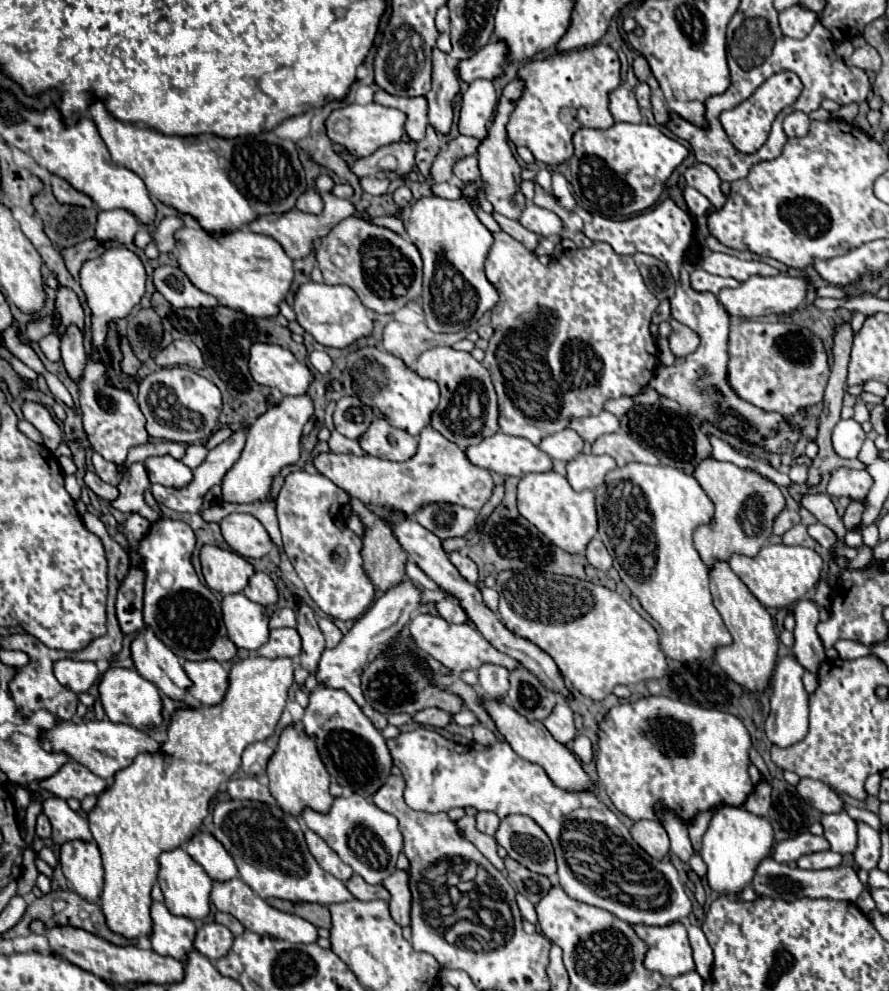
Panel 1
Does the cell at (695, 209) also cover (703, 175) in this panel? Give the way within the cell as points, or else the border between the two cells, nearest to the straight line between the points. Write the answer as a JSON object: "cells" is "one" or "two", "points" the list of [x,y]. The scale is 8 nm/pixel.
{"cells":"two","points":[[684,185],[693,187],[704,195],[712,204],[712,209]]}

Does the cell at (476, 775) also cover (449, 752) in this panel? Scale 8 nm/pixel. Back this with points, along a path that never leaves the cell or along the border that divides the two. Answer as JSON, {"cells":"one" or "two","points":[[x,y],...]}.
{"cells":"one","points":[[465,759]]}

